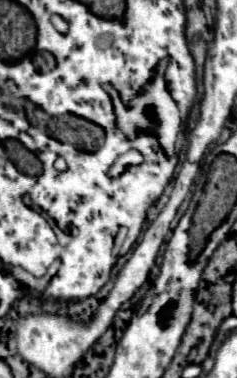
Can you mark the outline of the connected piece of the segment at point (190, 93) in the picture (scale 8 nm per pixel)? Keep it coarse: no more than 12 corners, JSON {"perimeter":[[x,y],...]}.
{"perimeter":[[186,37],[169,42],[165,80],[187,116],[196,99],[194,59]]}

